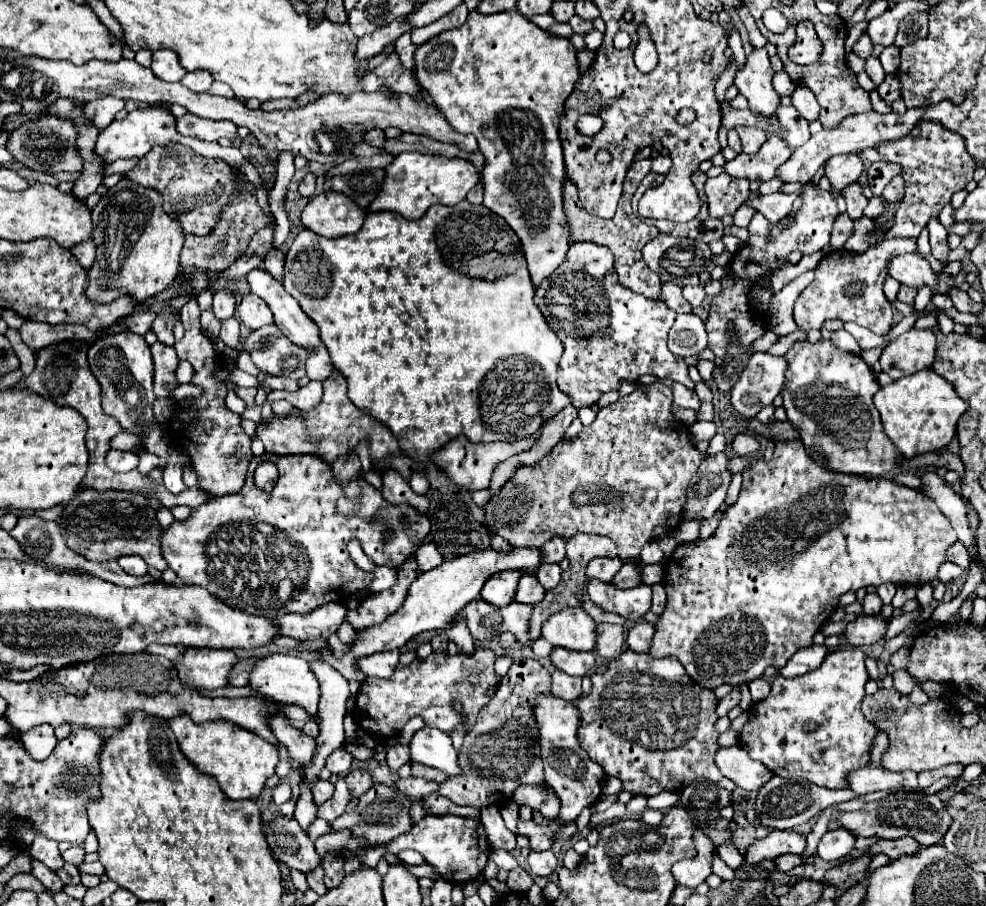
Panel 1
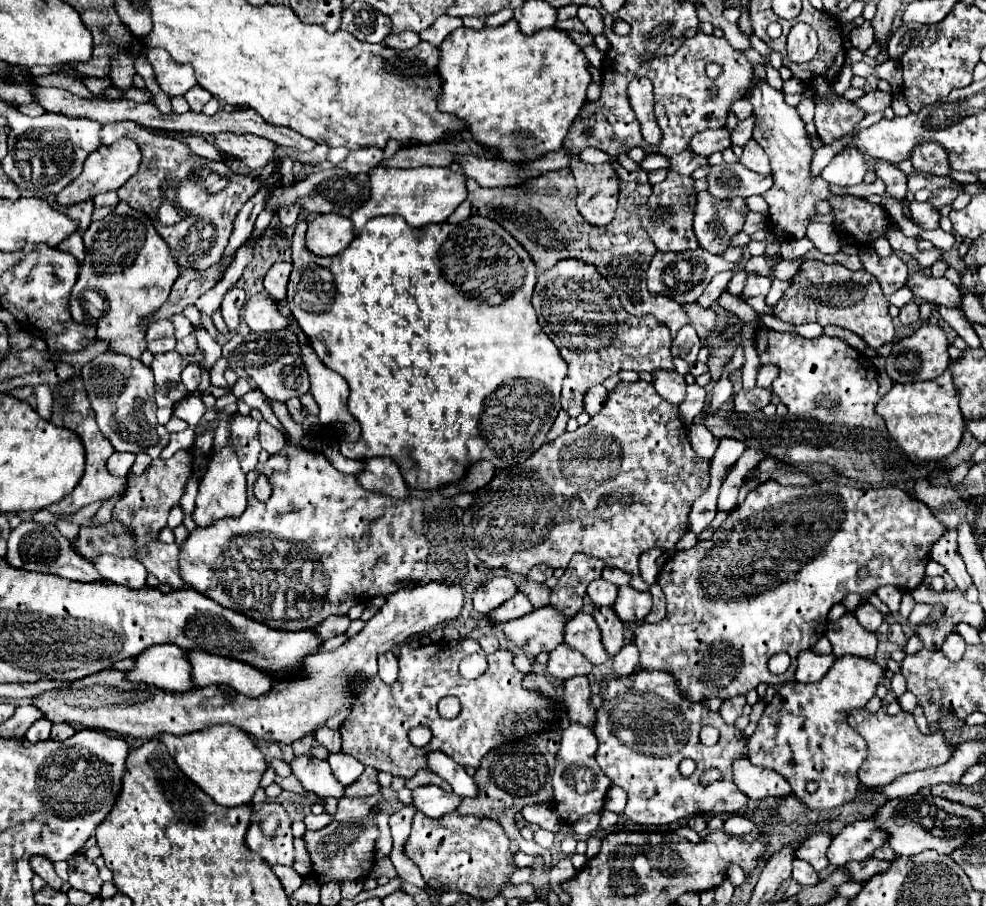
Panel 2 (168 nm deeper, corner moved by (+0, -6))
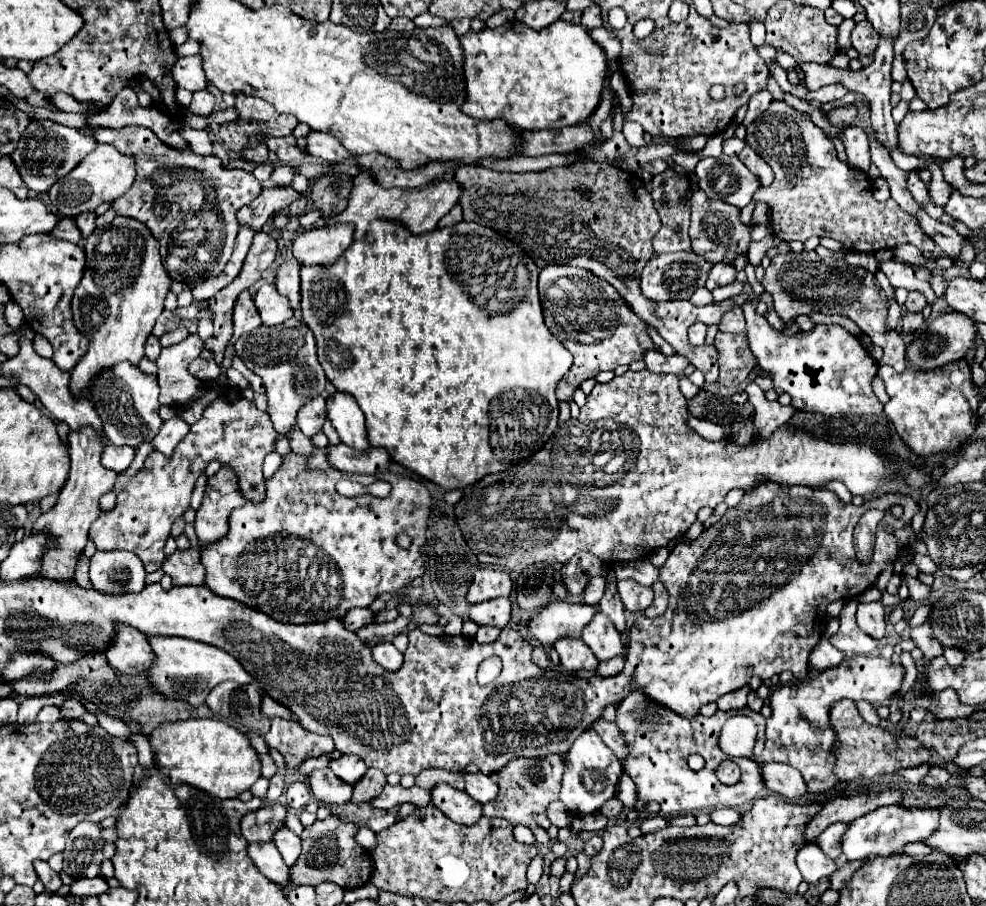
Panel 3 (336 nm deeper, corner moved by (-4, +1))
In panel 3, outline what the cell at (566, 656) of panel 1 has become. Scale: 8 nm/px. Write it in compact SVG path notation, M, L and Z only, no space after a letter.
M557 639L557 643L553 645L555 651L559 653L561 665L567 671L579 671L579 669L589 669L595 671L597 667L597 659L593 655L593 651L581 641L581 639Z

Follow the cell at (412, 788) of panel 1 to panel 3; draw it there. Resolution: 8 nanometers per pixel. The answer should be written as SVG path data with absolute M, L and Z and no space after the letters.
M445 783L437 785L433 791L433 805L439 807L451 821L461 825L473 825L483 815L483 805L469 797L465 791L449 787Z

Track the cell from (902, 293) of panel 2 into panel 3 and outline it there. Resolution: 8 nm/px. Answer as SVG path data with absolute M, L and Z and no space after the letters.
M909 291L909 297L907 297L907 301L905 301L907 311L911 311L911 313L921 313L921 311L925 309L925 305L929 305L929 303L927 303L927 299L925 299L925 295L923 295L921 291Z

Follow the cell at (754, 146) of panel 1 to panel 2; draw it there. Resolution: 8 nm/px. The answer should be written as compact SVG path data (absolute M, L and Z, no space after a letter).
M753 138L745 144L743 154L739 158L739 162L753 170L753 172L761 172L761 174L771 174L771 166L769 166L769 158L765 154L765 150L761 150L761 146L757 146L757 142L753 142Z

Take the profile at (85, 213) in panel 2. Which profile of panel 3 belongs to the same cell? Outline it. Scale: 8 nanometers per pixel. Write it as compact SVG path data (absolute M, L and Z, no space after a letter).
M83 213L83 215L77 217L75 223L77 223L79 231L81 231L81 237L87 239L95 229L95 213Z

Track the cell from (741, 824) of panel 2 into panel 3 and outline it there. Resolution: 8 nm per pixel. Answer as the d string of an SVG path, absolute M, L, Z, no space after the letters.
M717 809L717 811L711 811L709 817L711 817L713 823L719 823L719 825L735 825L737 823L737 817L741 817L741 815L735 809L733 811Z

